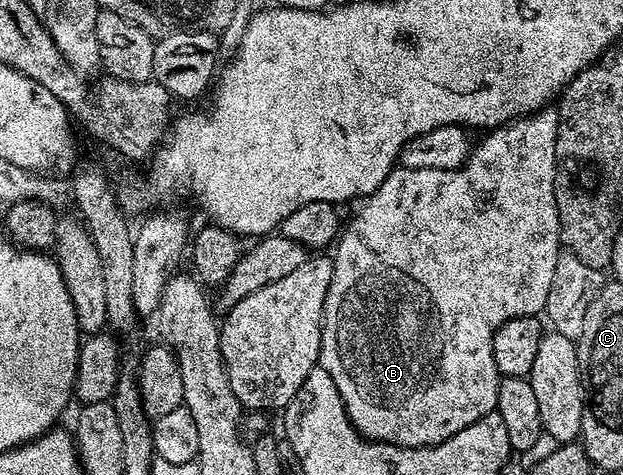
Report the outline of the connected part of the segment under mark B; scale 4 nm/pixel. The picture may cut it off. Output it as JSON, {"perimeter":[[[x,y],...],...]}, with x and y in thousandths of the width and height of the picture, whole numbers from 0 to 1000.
{"perimeter":[[[870,229],[857,240],[831,246],[809,267],[790,269],[780,282],[785,286],[767,309],[764,303],[754,316],[753,337],[737,360],[660,356],[642,347],[632,352],[604,406],[578,429],[579,446],[562,469],[559,463],[552,472],[538,512],[541,537],[533,539],[531,600],[518,634],[512,771],[531,785],[531,802],[538,802],[544,836],[551,836],[557,878],[583,924],[597,924],[602,933],[626,933],[636,941],[695,941],[737,912],[737,903],[750,903],[750,895],[769,886],[769,878],[787,874],[798,861],[801,811],[807,792],[798,779],[791,749],[795,701],[827,667],[867,665],[873,657],[884,592],[889,589],[894,539],[904,528],[897,440],[891,432],[894,246],[892,232]]]}

